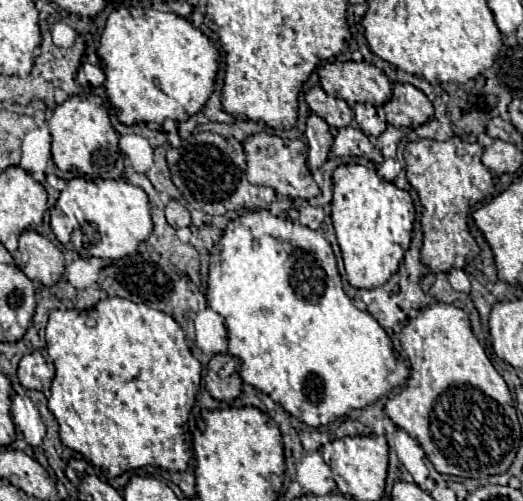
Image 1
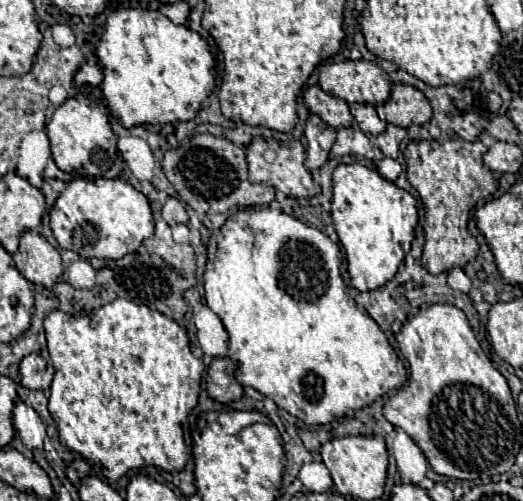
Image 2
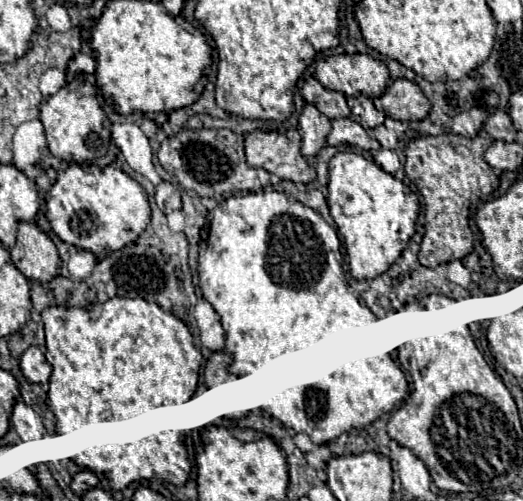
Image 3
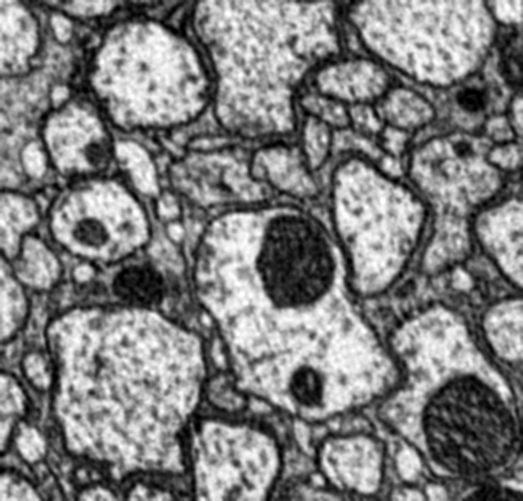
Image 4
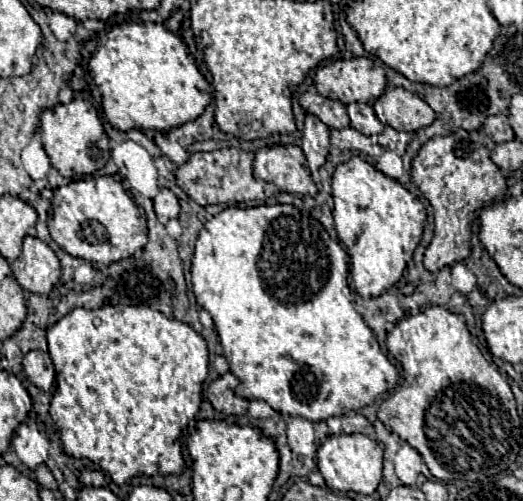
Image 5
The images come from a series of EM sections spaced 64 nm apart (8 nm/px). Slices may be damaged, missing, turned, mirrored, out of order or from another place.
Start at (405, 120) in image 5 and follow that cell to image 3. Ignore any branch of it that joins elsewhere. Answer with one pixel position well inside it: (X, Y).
(404, 102)

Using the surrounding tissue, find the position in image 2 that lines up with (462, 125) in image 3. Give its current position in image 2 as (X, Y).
(463, 128)

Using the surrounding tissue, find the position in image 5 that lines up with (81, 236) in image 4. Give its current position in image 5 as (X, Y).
(81, 236)

